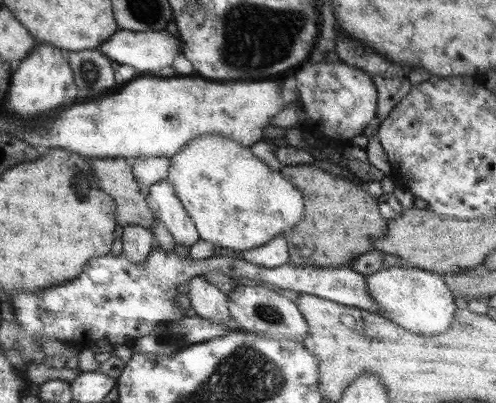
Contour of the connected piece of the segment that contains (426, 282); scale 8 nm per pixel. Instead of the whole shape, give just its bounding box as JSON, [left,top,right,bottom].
[367,266,458,336]

